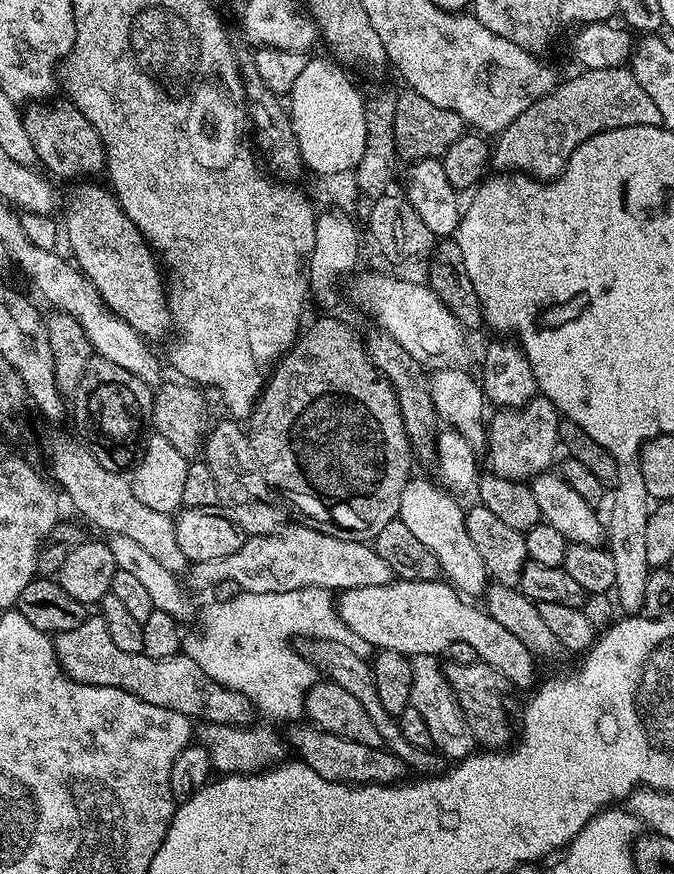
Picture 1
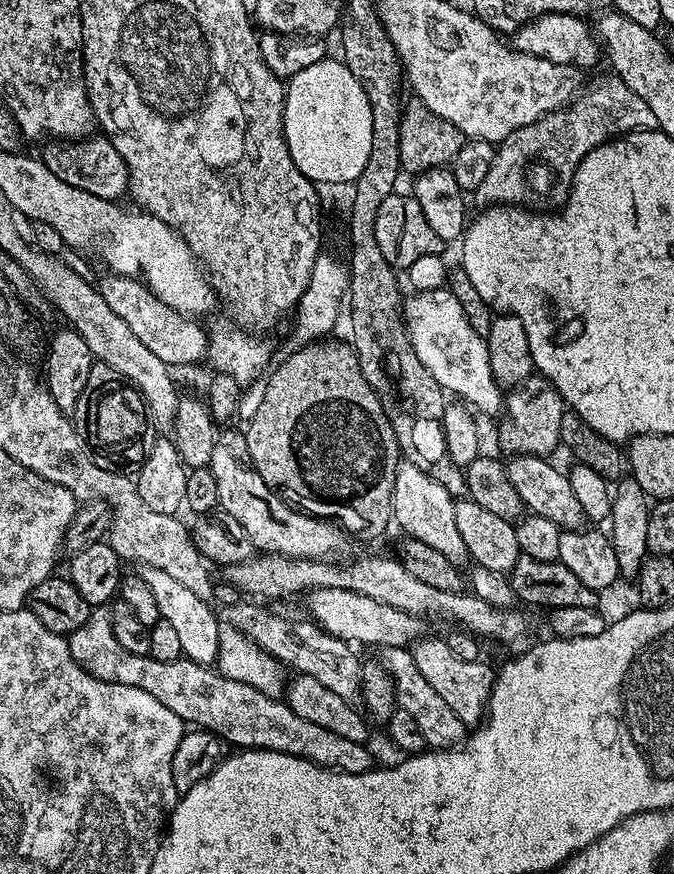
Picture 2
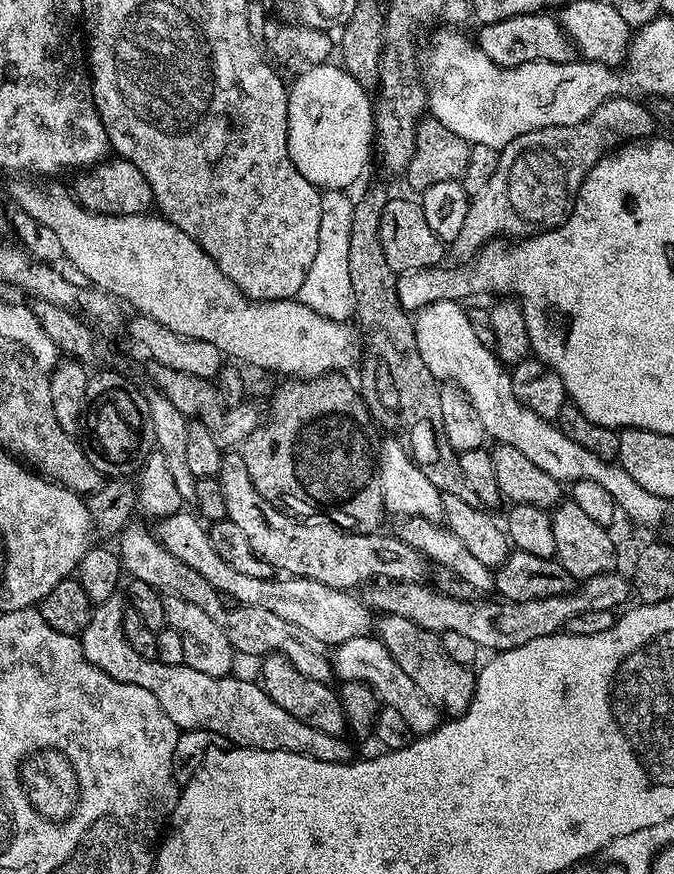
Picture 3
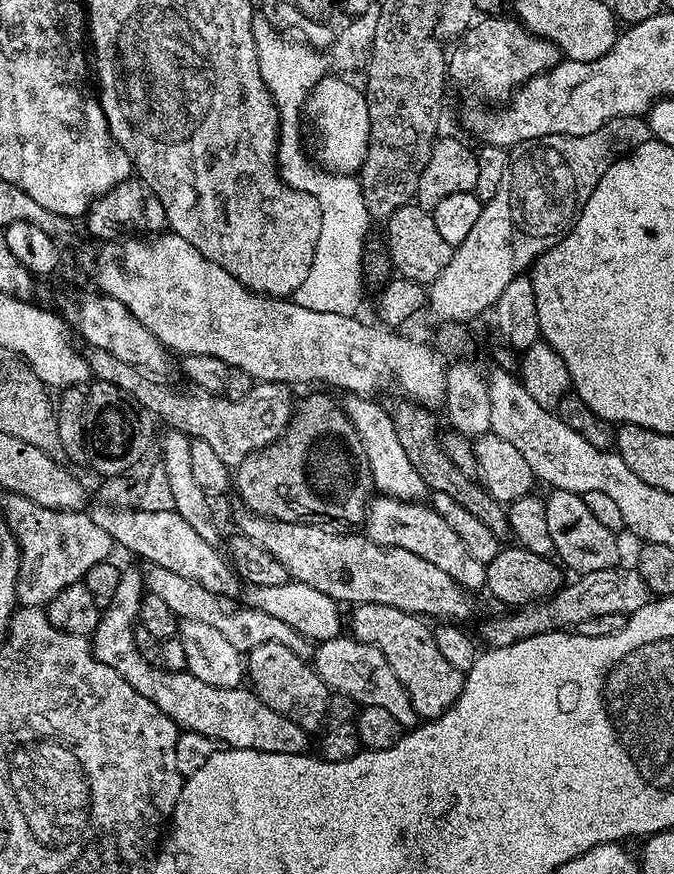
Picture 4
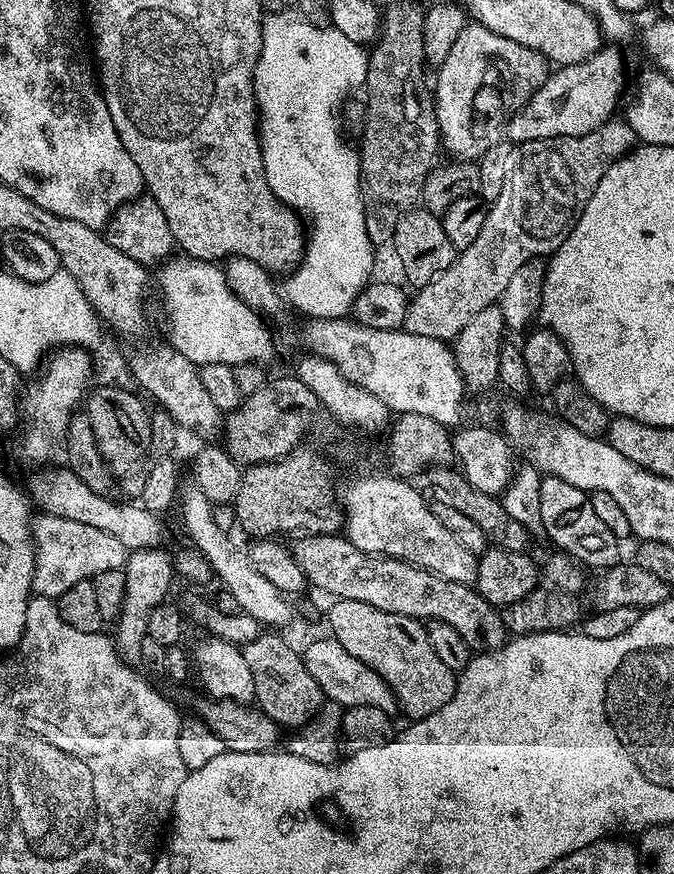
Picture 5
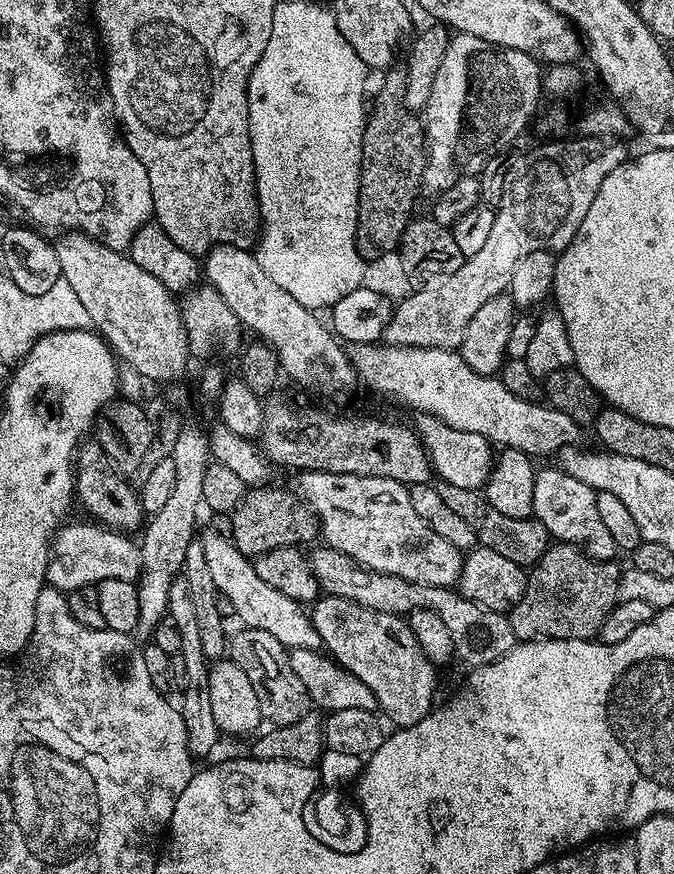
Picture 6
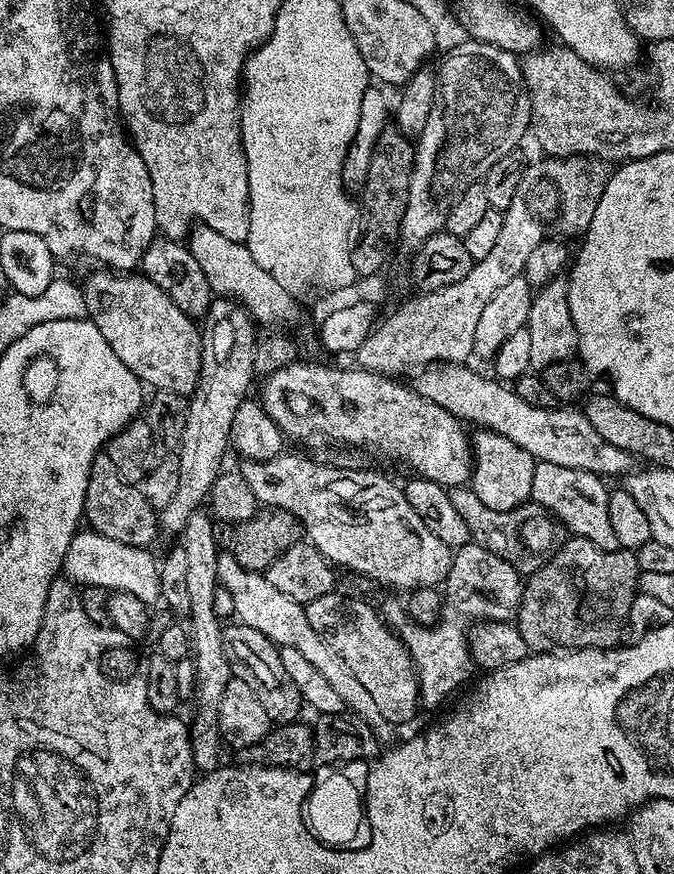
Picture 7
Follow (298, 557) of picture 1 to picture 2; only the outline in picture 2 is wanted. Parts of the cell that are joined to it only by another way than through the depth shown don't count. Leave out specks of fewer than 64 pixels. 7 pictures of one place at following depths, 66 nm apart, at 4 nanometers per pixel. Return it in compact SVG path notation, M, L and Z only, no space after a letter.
M256 554L250 560L227 565L222 576L241 594L249 592L252 595L249 597L252 598L265 596L268 600L276 600L279 596L292 596L295 592L302 594L314 588L345 588L358 594L366 594L366 598L374 598L378 602L401 608L404 612L416 614L419 613L419 608L433 608L434 611L457 620L460 623L457 625L481 637L493 636L504 644L512 644L527 634L528 620L519 612L519 607L495 608L490 606L490 602L482 602L482 598L473 596L468 590L434 590L434 586L426 586L426 582L414 578L414 574L410 574L410 570L406 570L406 566L402 566L399 560L388 556L364 556L345 568L339 568L336 562L327 560L291 560L289 556Z

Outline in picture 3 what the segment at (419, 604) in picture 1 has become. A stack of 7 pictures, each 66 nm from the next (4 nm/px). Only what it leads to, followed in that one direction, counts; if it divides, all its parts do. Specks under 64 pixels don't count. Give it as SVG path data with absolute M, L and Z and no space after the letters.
M195 511L175 512L173 516L163 517L157 524L160 525L154 528L154 535L167 552L174 554L174 558L178 558L186 566L190 566L190 570L202 574L202 578L206 578L206 582L210 582L216 592L236 598L240 606L270 610L271 613L278 614L283 621L305 629L307 633L329 646L341 644L350 638L369 635L373 631L374 616L372 620L373 613L369 605L363 599L360 601L351 591L326 586L322 582L314 582L301 576L285 575L280 578L284 580L263 580L250 578L250 574L241 574L240 571L234 570L234 566L230 566L230 562L222 558L220 548L212 545L212 540L204 529L207 528L205 521L201 520Z

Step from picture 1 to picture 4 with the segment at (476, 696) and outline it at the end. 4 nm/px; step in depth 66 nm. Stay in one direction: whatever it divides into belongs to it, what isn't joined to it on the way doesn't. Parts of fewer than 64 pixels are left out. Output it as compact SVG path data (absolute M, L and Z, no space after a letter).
M357 604L351 612L351 635L364 644L372 644L382 650L386 662L390 662L390 670L398 674L398 682L402 682L410 694L417 717L425 721L435 720L452 707L458 694L462 694L464 673L454 670L454 666L442 658L432 637L433 629L427 628L421 617L381 604Z

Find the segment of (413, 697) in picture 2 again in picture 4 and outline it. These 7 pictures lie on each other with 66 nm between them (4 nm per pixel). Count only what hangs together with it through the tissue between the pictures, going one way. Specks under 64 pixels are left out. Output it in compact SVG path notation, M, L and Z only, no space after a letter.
M341 634L321 640L315 645L314 667L322 682L333 693L349 696L360 706L382 706L398 718L401 729L411 730L417 727L418 717L414 706L410 702L410 694L398 682L398 674L390 670L390 662L372 644L364 644L361 640L348 634Z

